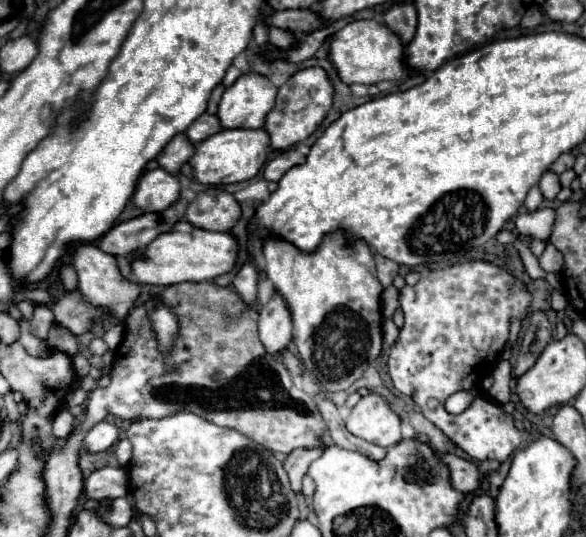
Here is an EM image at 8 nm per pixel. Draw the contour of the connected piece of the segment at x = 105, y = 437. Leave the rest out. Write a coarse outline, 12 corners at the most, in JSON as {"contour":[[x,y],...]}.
{"contour":[[99,422],[87,432],[87,452],[105,452],[119,440],[113,422]]}

